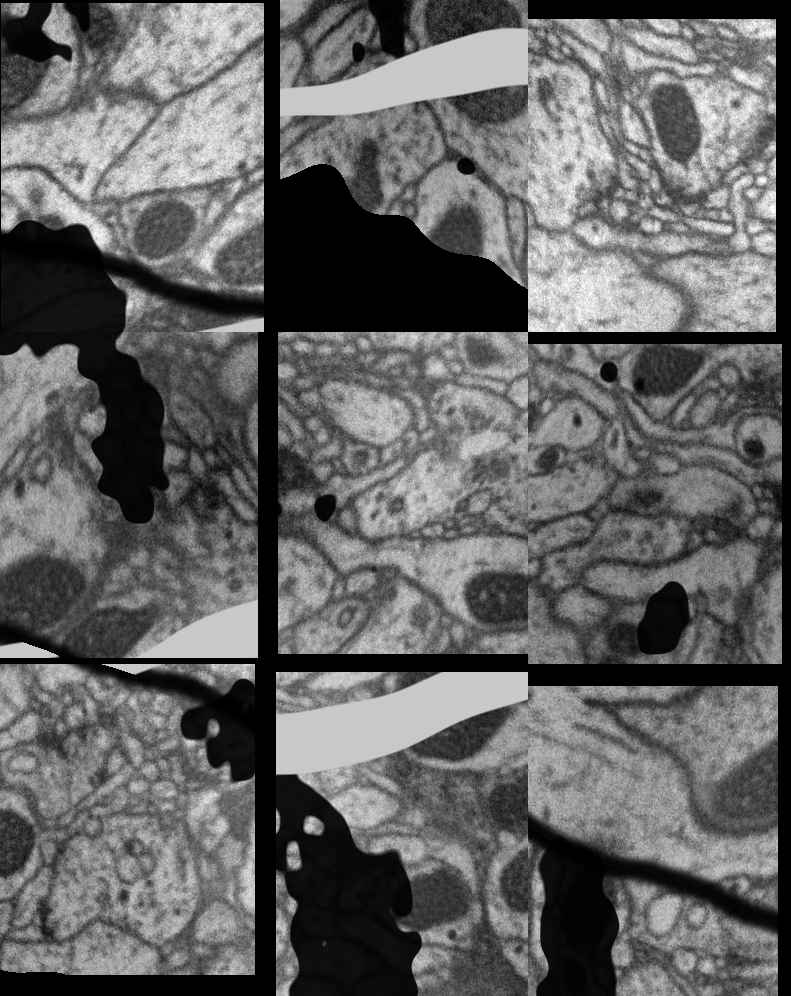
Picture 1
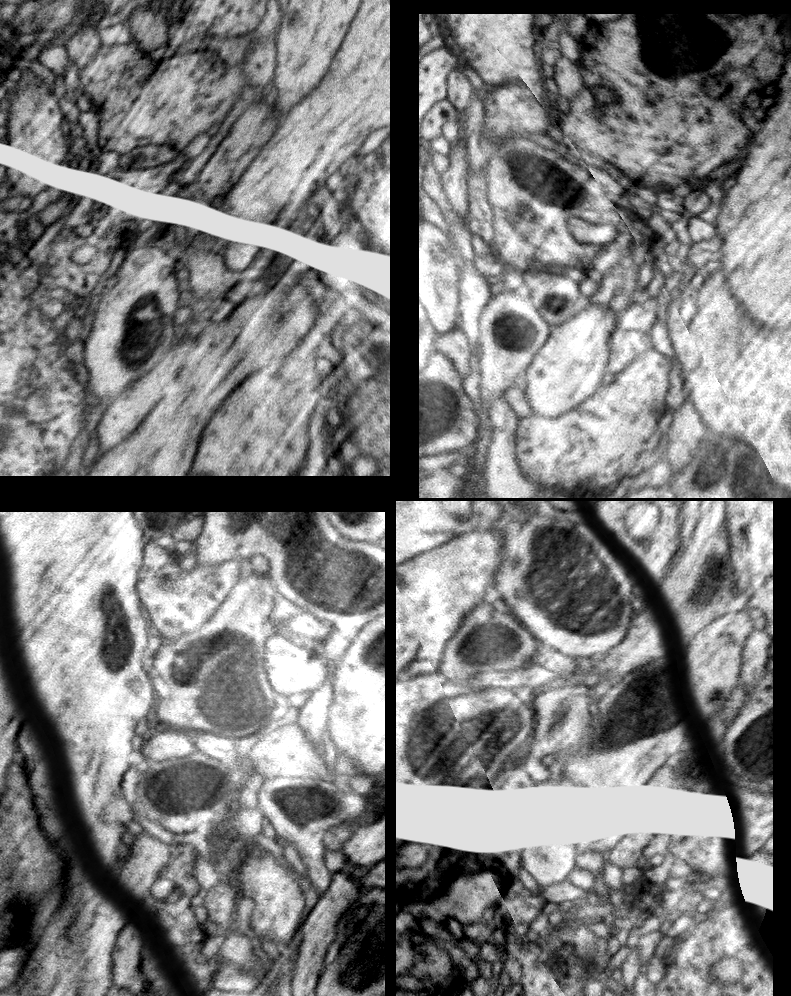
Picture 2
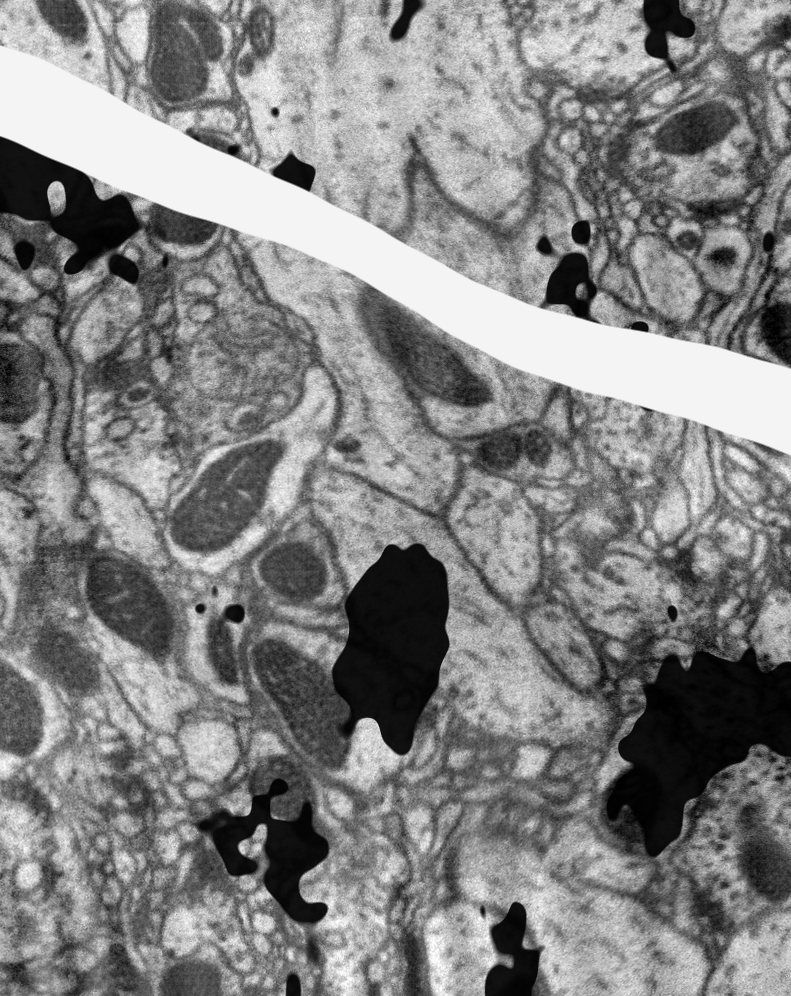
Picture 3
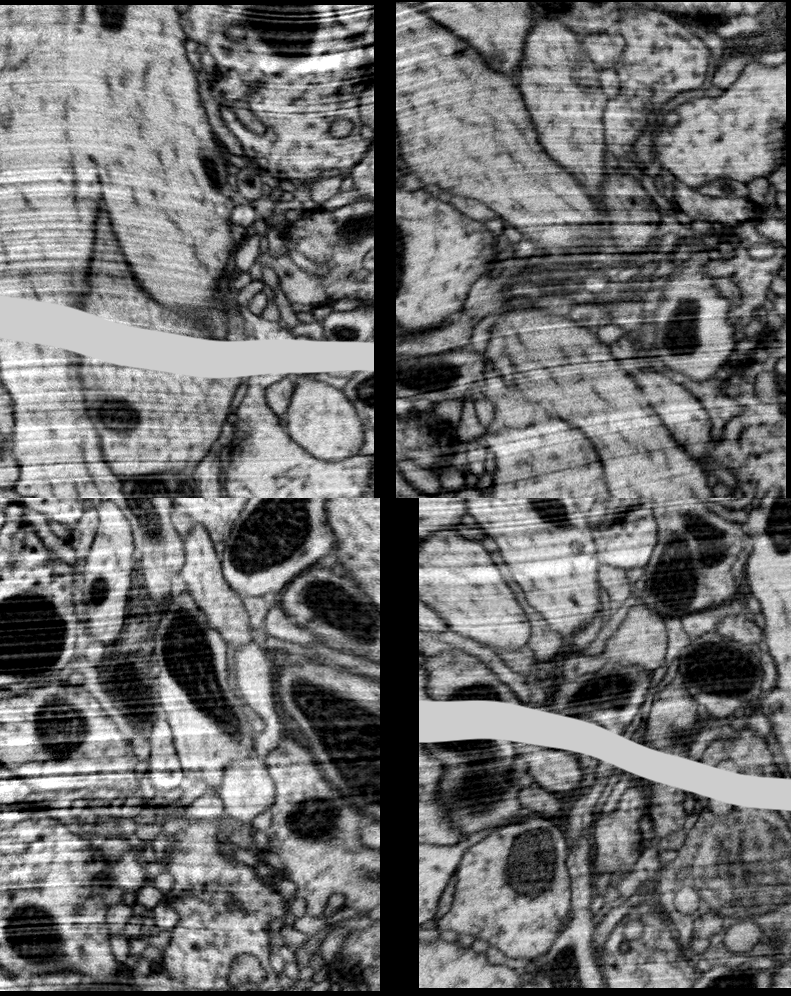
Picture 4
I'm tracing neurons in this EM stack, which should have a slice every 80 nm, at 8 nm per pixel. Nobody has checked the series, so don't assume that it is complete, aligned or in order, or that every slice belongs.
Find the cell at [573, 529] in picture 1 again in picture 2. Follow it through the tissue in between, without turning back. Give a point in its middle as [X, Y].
[625, 346]

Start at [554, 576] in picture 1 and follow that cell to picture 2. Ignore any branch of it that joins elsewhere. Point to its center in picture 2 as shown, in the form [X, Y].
[615, 433]

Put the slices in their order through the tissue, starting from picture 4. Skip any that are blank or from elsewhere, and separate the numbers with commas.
4, 2, 3, 1

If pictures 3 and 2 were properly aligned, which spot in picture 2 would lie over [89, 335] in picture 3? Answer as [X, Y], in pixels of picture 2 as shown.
[289, 897]

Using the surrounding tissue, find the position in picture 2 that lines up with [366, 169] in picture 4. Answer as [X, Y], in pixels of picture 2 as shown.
[541, 117]

